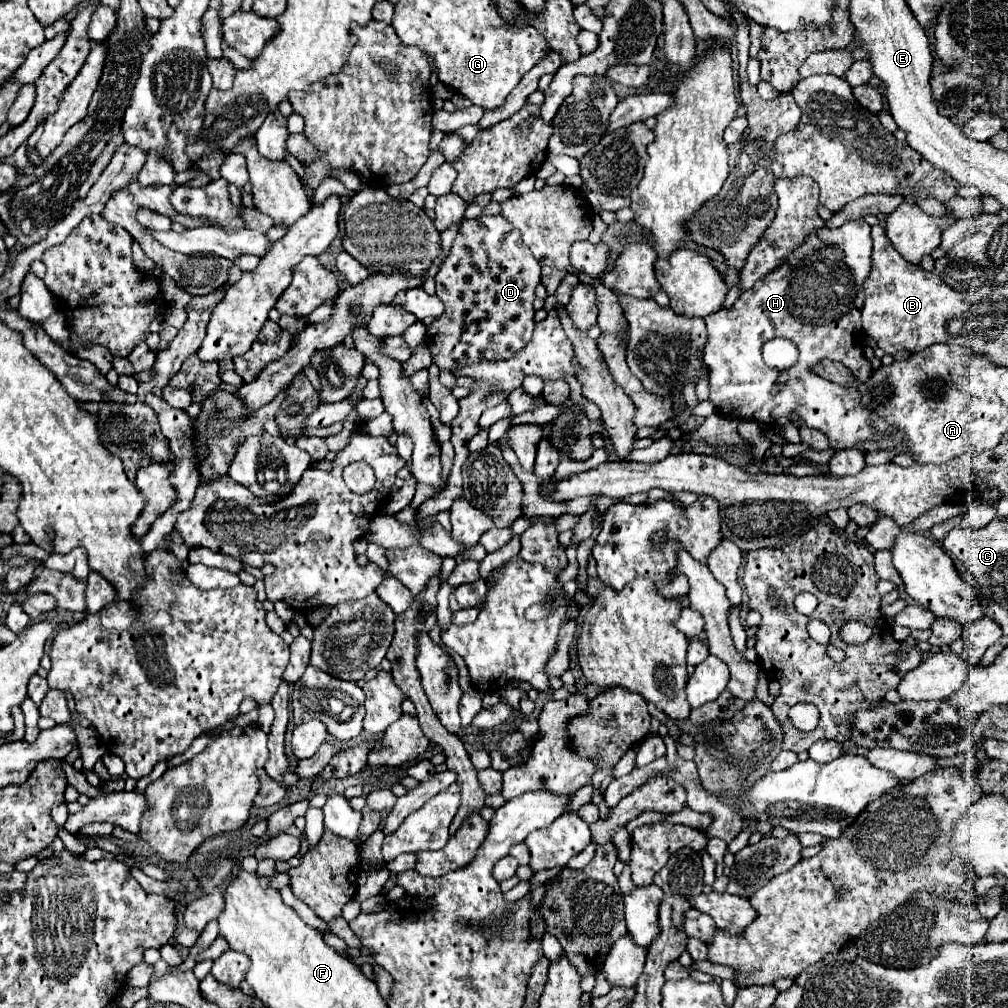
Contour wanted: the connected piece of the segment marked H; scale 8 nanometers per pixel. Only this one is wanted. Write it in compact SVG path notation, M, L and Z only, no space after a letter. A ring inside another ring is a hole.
M847 220L839 228L825 226L811 230L807 240L779 268L757 280L731 308L705 318L709 340L703 360L709 368L709 398L717 412L765 424L791 424L791 416L801 416L803 426L825 432L835 450L871 440L869 422L881 432L889 430L881 418L871 416L861 406L859 392L813 372L813 366L829 358L857 372L859 380L871 376L871 364L859 344L859 336L863 334L863 284L871 270L871 248L871 226L865 220ZM777 336L787 336L799 348L797 364L785 372L769 368L761 358L763 342ZM781 374L785 374L785 382Z

